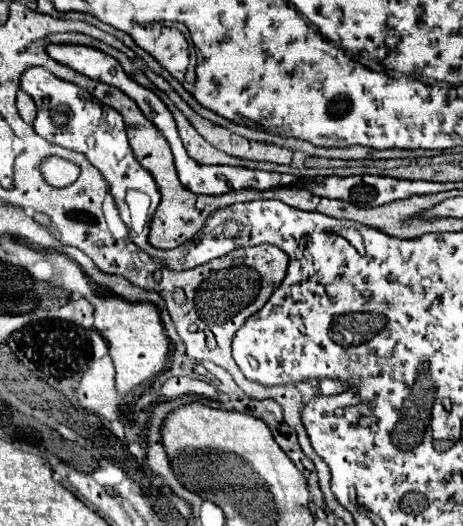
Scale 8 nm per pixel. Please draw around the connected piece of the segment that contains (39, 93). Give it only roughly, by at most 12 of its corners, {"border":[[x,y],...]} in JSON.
{"border":[[44,67],[20,75],[34,131],[90,157],[130,225],[126,191],[160,203],[122,115]]}

